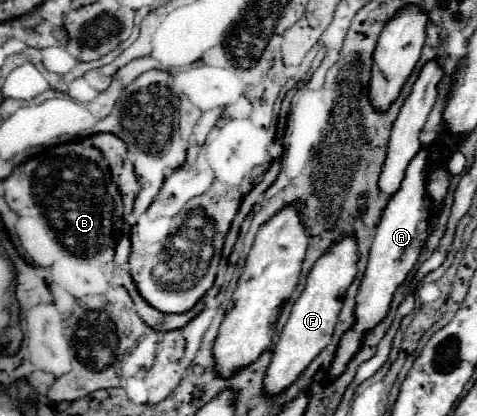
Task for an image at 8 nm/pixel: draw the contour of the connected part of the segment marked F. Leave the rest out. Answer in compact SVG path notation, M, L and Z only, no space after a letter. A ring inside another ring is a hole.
M353 234L343 236L341 240L333 242L313 264L309 276L307 276L307 286L301 292L301 296L295 300L291 316L279 336L279 342L273 352L273 360L267 368L265 376L265 392L267 394L279 394L287 386L291 386L297 376L309 366L309 362L329 344L333 336L333 328L345 298L347 288L355 280L357 274L357 238Z

